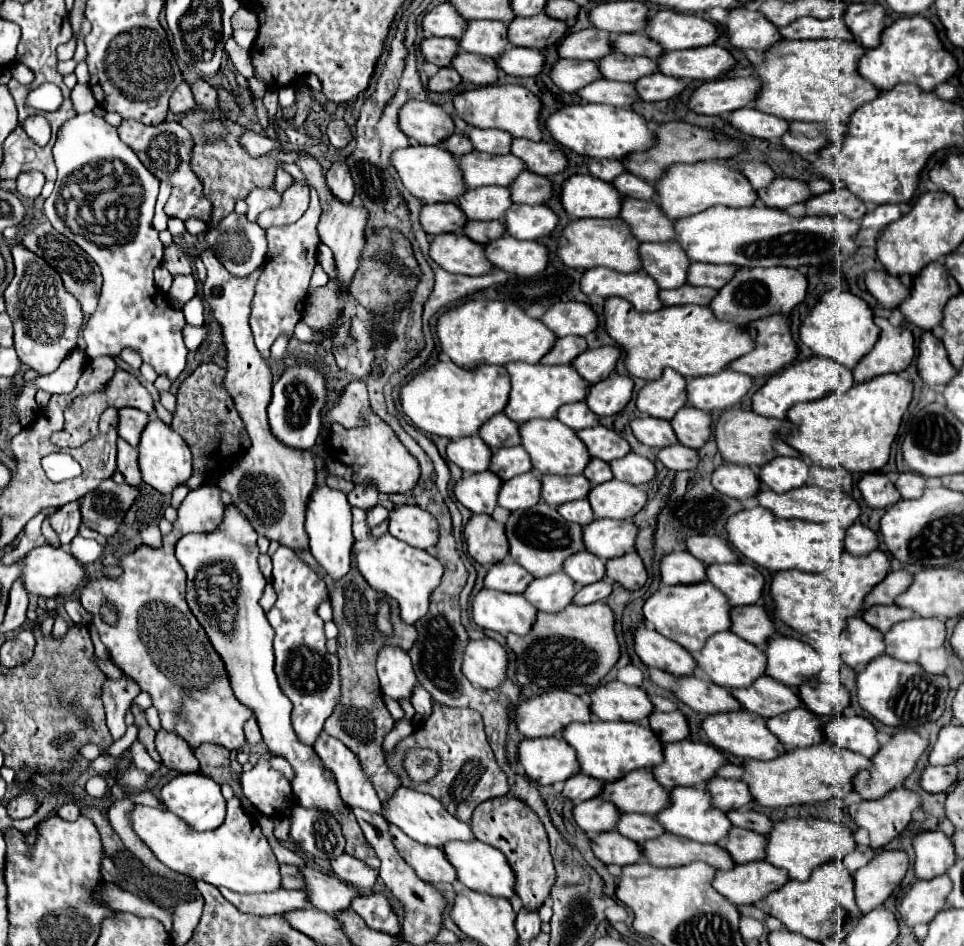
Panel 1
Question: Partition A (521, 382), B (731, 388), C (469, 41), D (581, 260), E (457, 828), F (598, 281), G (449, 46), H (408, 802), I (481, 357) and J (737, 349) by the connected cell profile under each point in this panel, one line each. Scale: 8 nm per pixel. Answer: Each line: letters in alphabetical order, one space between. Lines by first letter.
A
B
C
D
E H
F
G
I
J

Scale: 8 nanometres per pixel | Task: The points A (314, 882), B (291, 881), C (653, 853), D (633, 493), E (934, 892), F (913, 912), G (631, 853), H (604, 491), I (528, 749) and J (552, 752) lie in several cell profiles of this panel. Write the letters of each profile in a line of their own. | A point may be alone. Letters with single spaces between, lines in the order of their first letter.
A
B
C
D H
E F
G
I J

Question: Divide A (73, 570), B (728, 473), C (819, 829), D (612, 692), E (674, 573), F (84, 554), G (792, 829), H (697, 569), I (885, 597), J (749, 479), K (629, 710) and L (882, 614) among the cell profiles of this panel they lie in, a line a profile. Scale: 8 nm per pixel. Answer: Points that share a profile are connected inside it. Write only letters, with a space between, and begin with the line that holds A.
A
B J
C G
D K
E H
F
I
L

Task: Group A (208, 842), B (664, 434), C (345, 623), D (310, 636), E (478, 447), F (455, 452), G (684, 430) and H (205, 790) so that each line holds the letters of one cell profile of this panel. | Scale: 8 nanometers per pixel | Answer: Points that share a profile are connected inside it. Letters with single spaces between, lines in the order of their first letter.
A
B
C
D
E F
G
H

